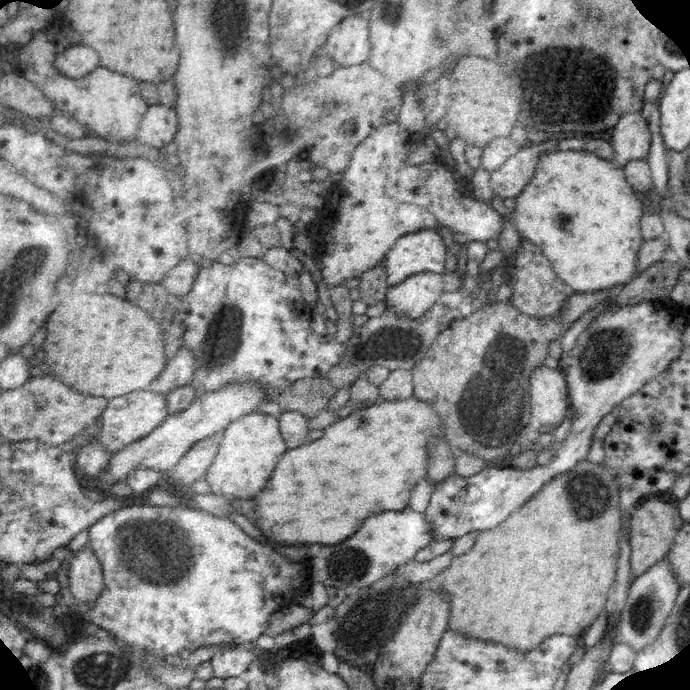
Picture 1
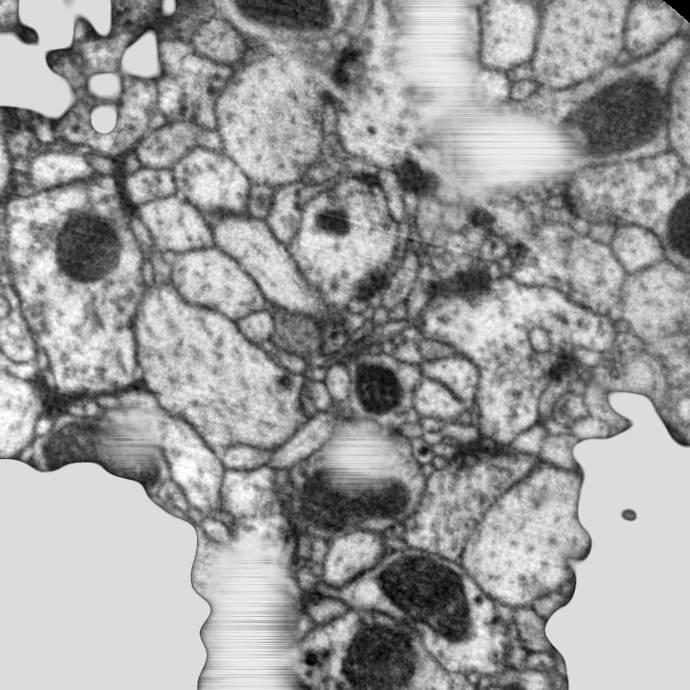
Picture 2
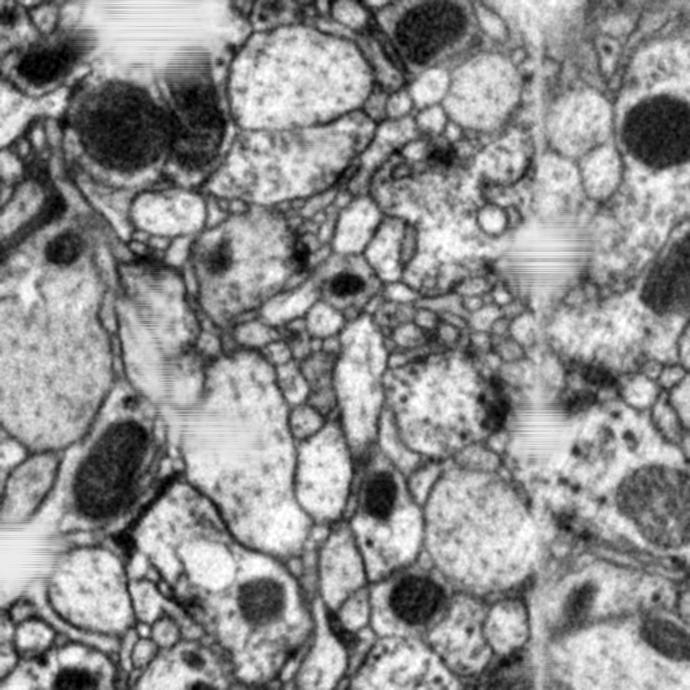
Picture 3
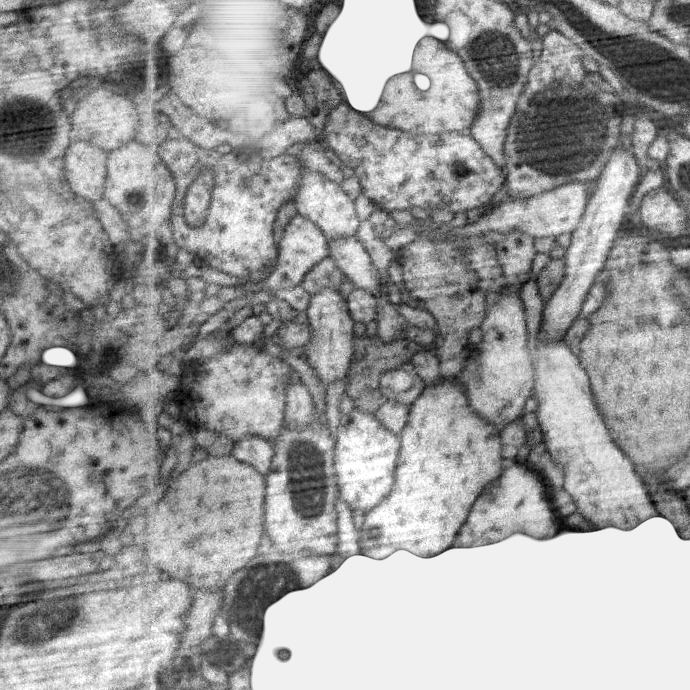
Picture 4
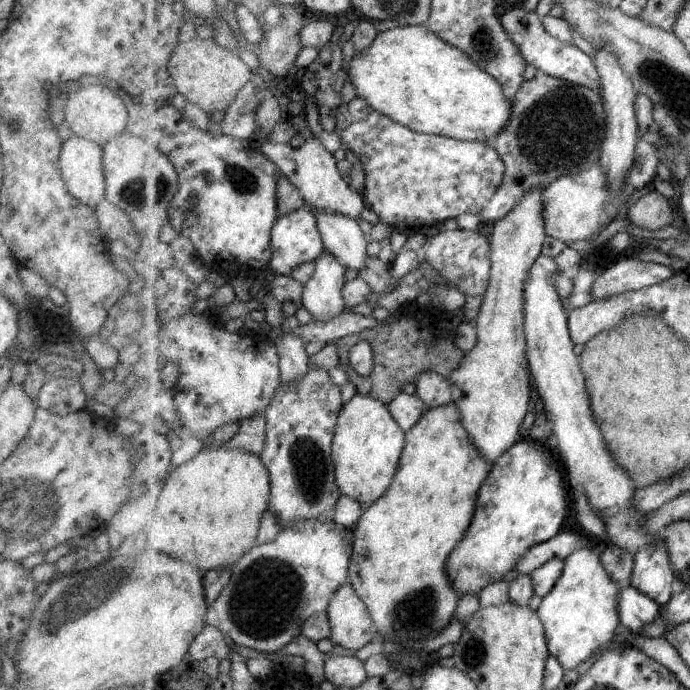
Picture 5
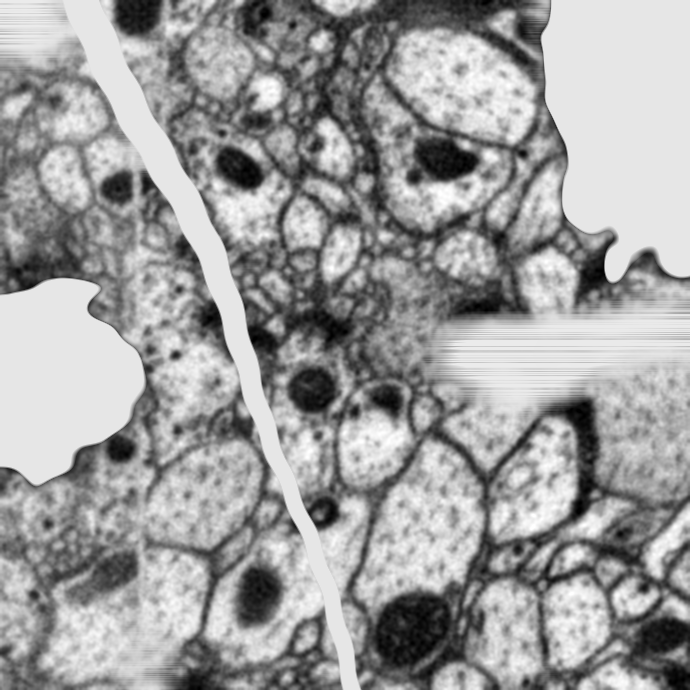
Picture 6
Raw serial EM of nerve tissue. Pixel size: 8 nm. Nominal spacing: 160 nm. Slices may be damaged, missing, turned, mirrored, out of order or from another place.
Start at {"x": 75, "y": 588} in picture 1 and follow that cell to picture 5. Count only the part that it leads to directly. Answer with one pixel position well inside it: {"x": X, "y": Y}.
{"x": 342, "y": 669}

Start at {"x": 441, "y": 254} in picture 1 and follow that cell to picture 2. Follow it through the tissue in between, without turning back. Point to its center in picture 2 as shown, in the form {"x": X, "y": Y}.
{"x": 459, "y": 378}

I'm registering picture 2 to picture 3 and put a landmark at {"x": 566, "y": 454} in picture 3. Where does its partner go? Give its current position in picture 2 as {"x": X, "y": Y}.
{"x": 395, "y": 103}

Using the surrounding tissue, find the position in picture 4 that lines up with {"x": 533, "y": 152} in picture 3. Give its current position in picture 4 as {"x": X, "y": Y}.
{"x": 156, "y": 152}

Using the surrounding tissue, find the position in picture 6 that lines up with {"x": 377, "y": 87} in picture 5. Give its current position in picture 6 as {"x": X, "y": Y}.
{"x": 391, "y": 81}

